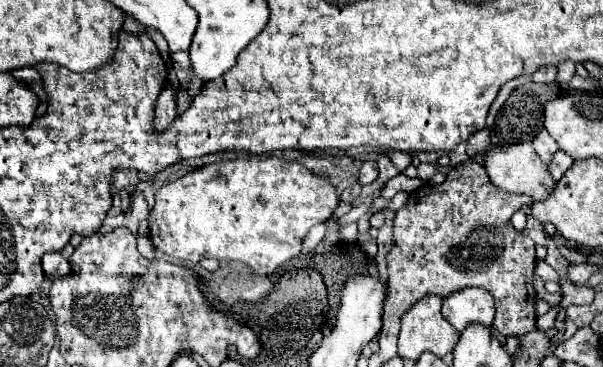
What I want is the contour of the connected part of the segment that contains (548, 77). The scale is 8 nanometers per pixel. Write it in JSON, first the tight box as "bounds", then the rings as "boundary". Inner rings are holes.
{"bounds":[532,67,556,83],"boundary":[[[540,67],[532,75],[532,81],[536,81],[536,83],[552,83],[554,79],[556,79],[556,67]]]}

